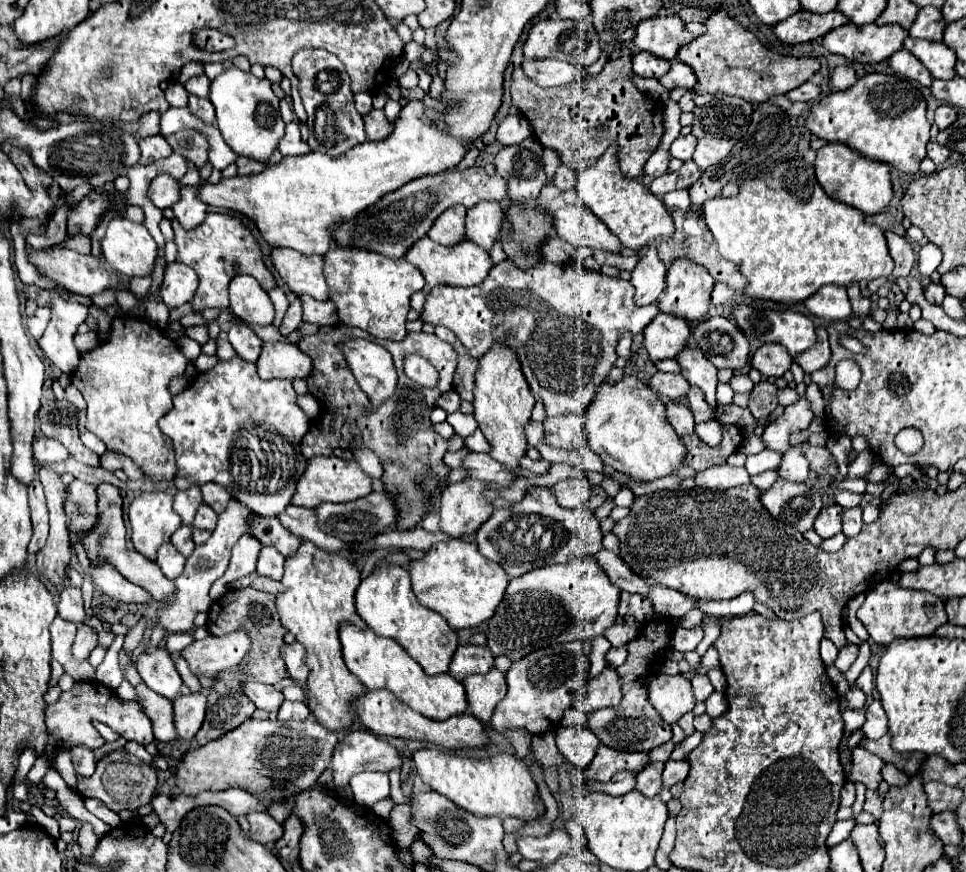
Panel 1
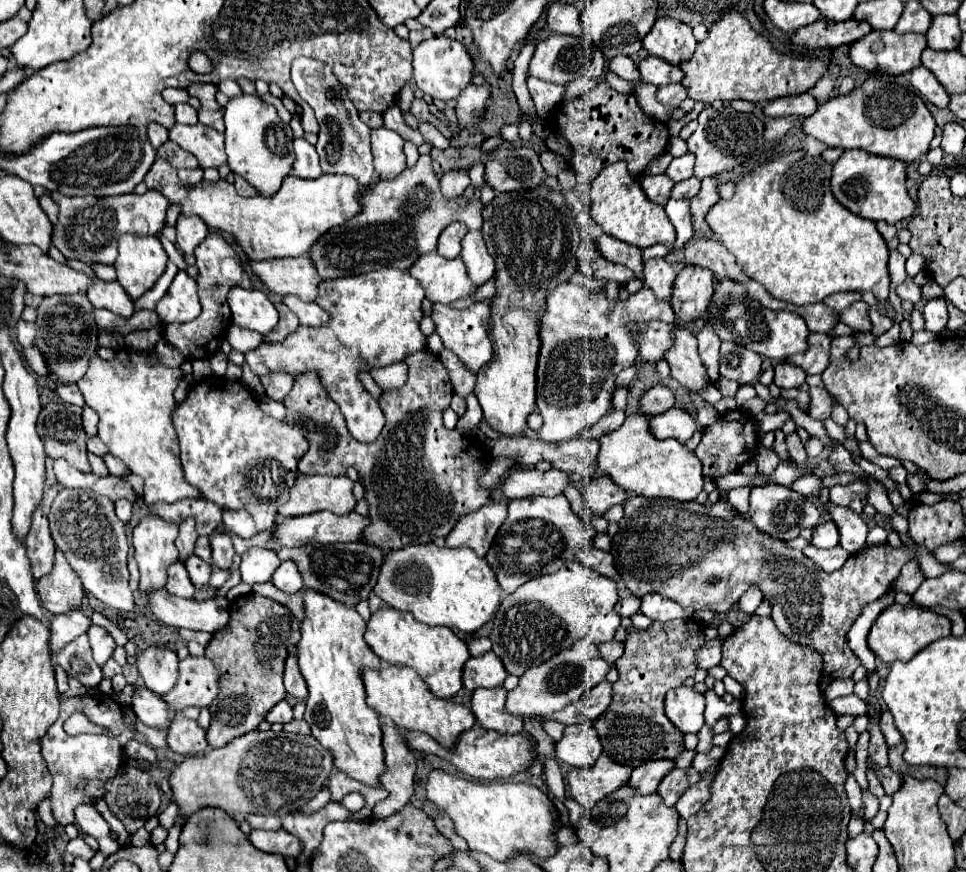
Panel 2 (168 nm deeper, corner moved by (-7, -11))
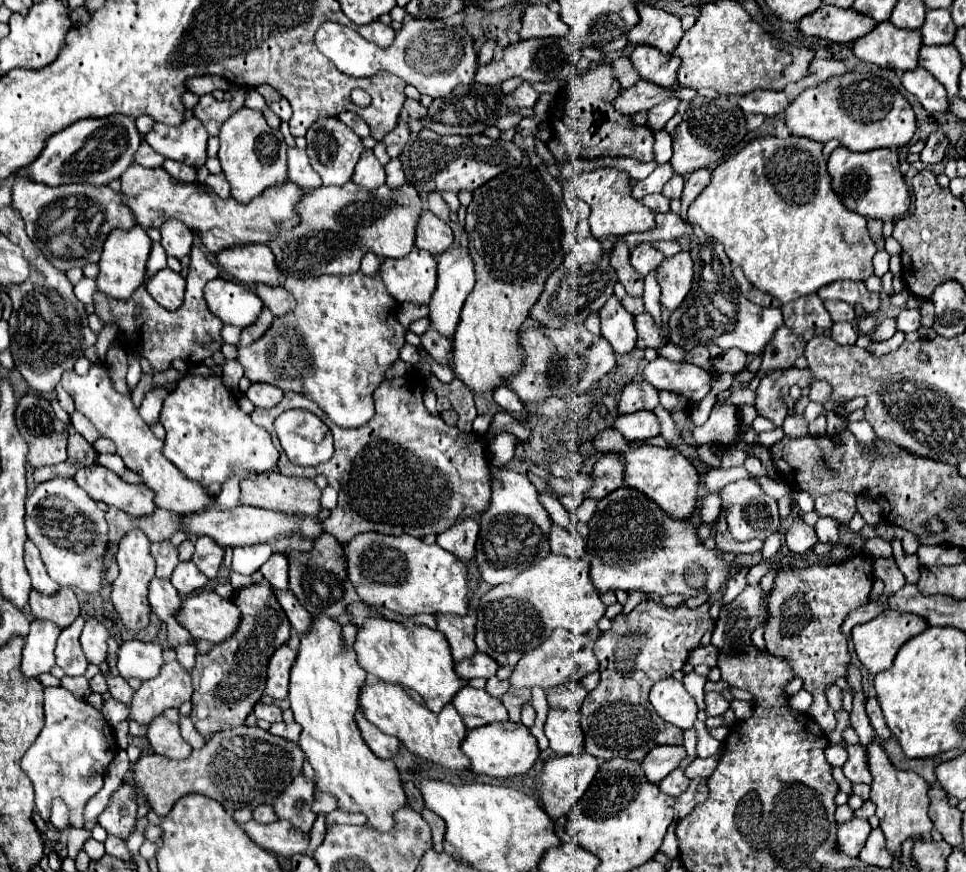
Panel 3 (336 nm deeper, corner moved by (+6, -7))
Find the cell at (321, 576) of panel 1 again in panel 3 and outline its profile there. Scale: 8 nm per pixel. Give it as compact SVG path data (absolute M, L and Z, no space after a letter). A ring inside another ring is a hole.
M315 617L311 631L301 637L299 657L291 669L289 701L295 721L303 727L299 747L315 771L315 793L333 795L341 811L363 813L369 827L387 833L395 825L393 813L407 805L407 797L395 763L375 757L353 719L365 677L355 653L343 647L341 625L329 617Z

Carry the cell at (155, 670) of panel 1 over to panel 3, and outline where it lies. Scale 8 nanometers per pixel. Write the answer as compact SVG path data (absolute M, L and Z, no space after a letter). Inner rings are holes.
M125 641L119 649L119 661L117 669L123 679L135 677L141 681L153 679L159 675L159 669L163 665L161 657L161 645L157 643L145 643L145 641Z

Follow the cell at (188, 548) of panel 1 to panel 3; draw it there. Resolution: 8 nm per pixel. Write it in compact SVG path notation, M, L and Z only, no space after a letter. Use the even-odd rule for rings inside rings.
M193 561L179 563L171 575L173 587L179 591L179 595L191 595L193 591L205 587L207 577L195 567Z

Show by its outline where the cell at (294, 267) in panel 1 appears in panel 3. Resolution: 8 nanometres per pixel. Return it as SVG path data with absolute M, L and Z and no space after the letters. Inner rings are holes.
M247 243L247 245L231 245L221 249L215 255L217 263L233 275L241 283L267 283L279 285L279 269L275 267L275 259L271 249L263 243Z

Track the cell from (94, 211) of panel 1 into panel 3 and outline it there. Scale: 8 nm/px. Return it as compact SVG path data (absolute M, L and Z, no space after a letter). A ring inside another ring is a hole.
M17 177L13 185L13 203L23 217L29 239L41 249L41 253L61 271L71 267L85 267L87 263L99 263L103 241L113 227L131 229L135 225L131 211L121 203L121 193L107 185L91 183L67 183L59 187L47 187L25 177Z

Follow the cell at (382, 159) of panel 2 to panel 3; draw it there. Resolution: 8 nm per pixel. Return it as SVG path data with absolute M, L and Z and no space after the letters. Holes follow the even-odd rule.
M367 149L363 153L363 159L359 159L355 173L353 173L353 183L361 185L367 191L375 191L381 185L385 185L385 169L383 165L377 161L377 157L373 155L371 149Z

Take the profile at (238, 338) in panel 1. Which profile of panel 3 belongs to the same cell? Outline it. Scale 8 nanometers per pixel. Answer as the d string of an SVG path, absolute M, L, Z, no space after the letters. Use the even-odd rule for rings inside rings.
M361 271L351 273L351 275L321 275L321 277L307 277L307 279L287 277L283 287L295 297L297 305L287 315L275 317L273 323L271 323L271 329L267 329L261 339L257 339L255 343L251 343L247 347L239 347L237 361L245 367L245 377L251 379L253 383L271 383L271 385L279 387L281 391L295 391L295 393L299 393L299 395L315 401L333 419L333 423L337 423L339 427L361 427L361 425L365 425L373 417L373 413L375 413L373 411L373 391L381 385L381 381L385 379L387 369L399 359L399 349L405 345L405 329L397 321L397 307L399 307L399 303L383 287L383 281L381 281L379 273L373 279L367 277L367 275L363 275Z

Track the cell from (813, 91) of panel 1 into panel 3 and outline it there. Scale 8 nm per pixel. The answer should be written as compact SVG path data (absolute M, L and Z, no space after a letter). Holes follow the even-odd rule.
M751 91L743 97L739 97L739 107L745 115L749 113L761 113L765 117L773 117L777 113L783 113L785 107L789 105L789 99L785 97L785 93L781 91Z

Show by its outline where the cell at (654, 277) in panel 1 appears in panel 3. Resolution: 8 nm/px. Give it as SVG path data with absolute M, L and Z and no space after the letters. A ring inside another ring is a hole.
M641 243L631 251L631 265L641 273L647 275L663 261L663 253L655 249L651 243Z

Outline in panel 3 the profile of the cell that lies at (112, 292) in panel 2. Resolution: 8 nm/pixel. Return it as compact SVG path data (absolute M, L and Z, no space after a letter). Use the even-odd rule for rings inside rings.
M83 277L83 279L75 285L75 297L77 297L81 303L89 305L89 303L93 303L93 291L95 291L95 289L97 289L95 279Z

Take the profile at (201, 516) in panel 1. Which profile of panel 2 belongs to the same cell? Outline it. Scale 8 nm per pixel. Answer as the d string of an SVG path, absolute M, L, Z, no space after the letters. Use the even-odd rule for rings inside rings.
M214 531L210 535L210 547L212 547L212 563L216 563L216 567L230 567L234 557L230 535L224 531Z

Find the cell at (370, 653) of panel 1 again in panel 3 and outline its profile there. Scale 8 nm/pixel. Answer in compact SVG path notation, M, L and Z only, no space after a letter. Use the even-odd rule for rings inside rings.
M369 679L359 695L359 705L365 711L365 717L377 725L383 733L397 737L413 755L431 761L435 765L441 765L445 769L451 769L455 773L461 773L469 769L469 757L459 749L463 739L467 737L467 727L463 725L459 713L449 703L443 707L441 713L429 711L425 705L415 703L403 687L383 683L379 679Z

